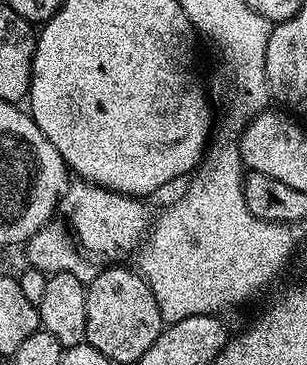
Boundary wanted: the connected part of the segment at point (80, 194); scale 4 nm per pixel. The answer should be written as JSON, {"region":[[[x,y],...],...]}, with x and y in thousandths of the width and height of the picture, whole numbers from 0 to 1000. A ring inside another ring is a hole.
{"region":[[[261,490],[241,493],[241,499],[241,507],[235,499],[215,515],[192,573],[202,586],[212,581],[215,600],[208,597],[208,603],[254,674],[306,707],[313,707],[309,701],[407,704],[417,693],[423,701],[492,625],[492,584],[485,595],[485,573],[472,564],[476,553],[440,540],[414,540],[404,529],[368,529],[358,518],[326,518],[319,507],[293,507]]]}

